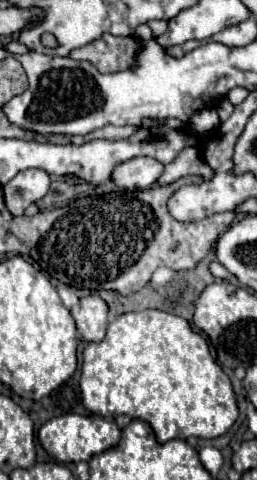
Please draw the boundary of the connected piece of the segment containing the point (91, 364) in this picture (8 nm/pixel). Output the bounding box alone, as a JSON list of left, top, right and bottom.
[79,310,239,444]

